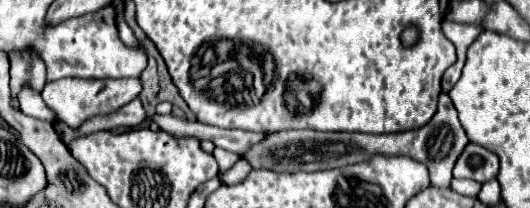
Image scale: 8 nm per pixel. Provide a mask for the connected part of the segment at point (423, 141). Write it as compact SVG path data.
M443 20L443 34L455 44L457 48L457 62L447 68L441 80L441 94L439 94L439 108L437 114L431 118L429 124L417 130L407 132L395 132L395 134L361 134L361 132L317 132L317 130L287 130L279 134L271 134L267 140L255 144L249 152L243 156L249 158L253 168L269 168L275 172L315 172L325 168L339 168L345 164L355 164L361 160L367 160L371 154L403 154L411 156L423 164L427 164L430 176L430 185L433 188L451 188L453 180L452 170L459 154L469 144L467 134L463 126L459 124L457 110L449 98L449 90L459 80L463 64L465 64L465 52L469 44L481 34L481 28L457 24L451 20Z

